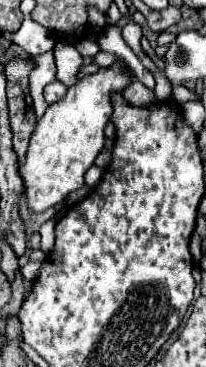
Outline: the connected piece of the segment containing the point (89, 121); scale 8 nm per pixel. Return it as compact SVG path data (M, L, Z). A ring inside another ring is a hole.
M116 61L110 67L80 79L68 89L64 99L46 109L44 117L36 123L26 161L18 167L24 179L30 211L46 211L84 185L84 173L94 165L94 159L104 149L104 127L110 121L114 109L112 93L122 93L130 81L130 67Z

